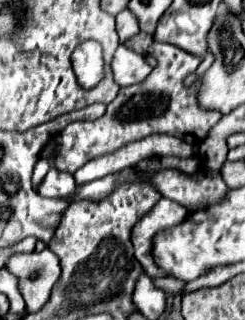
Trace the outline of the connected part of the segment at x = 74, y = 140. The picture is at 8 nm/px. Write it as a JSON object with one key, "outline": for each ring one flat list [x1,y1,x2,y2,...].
{"outline":[[151,43,149,55,157,59,157,67,151,71,151,75,137,85,123,87,119,95,107,105,107,111,101,119,95,121,75,121,67,125,55,139,59,143,59,155,55,157,53,165,59,171,75,173,79,167,83,167,87,161,101,157,105,153,113,153,121,149,127,143,145,139,149,135,171,135,179,137,191,145,199,145,211,127,221,119,221,113,217,111,203,111,197,105,197,83,193,83,189,89,183,87,183,79,197,69,201,63,199,57,169,45,169,43]]}

